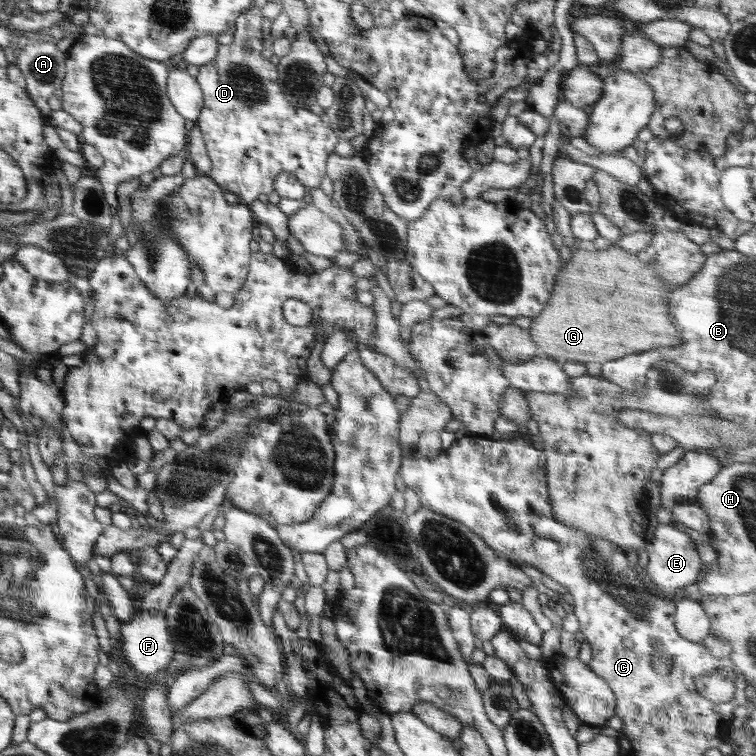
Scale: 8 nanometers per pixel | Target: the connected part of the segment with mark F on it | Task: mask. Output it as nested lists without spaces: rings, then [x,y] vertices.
[[[165,611],[137,612],[130,622],[121,625],[120,650],[127,663],[141,677],[154,676],[174,660],[174,643],[168,630]]]

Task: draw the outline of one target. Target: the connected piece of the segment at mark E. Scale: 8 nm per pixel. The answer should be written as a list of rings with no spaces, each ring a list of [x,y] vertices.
[[[659,524],[655,529],[653,541],[647,542],[648,564],[643,569],[646,580],[654,586],[654,590],[664,597],[671,598],[679,588],[693,586],[697,582],[698,574],[704,566],[700,553],[696,549],[697,543],[686,535],[684,526],[676,524]]]

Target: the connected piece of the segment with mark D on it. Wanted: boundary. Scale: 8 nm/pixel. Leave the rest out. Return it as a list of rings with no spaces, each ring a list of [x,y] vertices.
[[[253,7],[251,10],[240,14],[240,17],[236,20],[233,31],[234,42],[232,42],[232,44],[229,46],[221,45],[218,47],[218,52],[214,59],[212,59],[210,62],[207,62],[206,64],[203,64],[200,67],[199,73],[197,75],[198,84],[200,89],[203,91],[204,96],[204,107],[197,118],[197,125],[199,126],[208,156],[212,162],[212,169],[210,169],[210,172],[206,173],[205,175],[220,185],[224,191],[236,194],[236,196],[238,196],[242,202],[245,202],[247,206],[250,206],[255,201],[258,201],[258,196],[260,196],[260,194],[269,195],[274,190],[274,181],[276,180],[276,177],[280,175],[280,173],[290,173],[294,175],[294,177],[298,178],[298,180],[302,182],[304,186],[307,186],[307,188],[320,186],[320,181],[323,178],[326,178],[326,159],[328,159],[328,155],[330,155],[330,153],[334,152],[334,147],[336,146],[336,143],[339,139],[338,135],[334,134],[334,131],[328,126],[327,123],[320,119],[318,114],[314,114],[314,112],[311,112],[309,109],[304,109],[303,107],[297,108],[296,106],[293,106],[290,102],[288,102],[281,92],[281,86],[278,85],[277,81],[277,66],[269,60],[269,55],[265,52],[263,46],[263,17],[264,16],[261,14],[261,10],[258,7]]]

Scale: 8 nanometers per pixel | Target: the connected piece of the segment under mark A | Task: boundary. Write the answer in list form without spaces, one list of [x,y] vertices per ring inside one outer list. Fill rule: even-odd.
[[[48,42],[28,43],[17,55],[16,66],[24,75],[25,90],[29,91],[29,98],[47,119],[52,112],[47,103],[54,91],[60,89],[65,60],[66,53]]]

